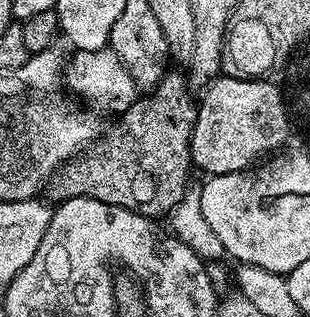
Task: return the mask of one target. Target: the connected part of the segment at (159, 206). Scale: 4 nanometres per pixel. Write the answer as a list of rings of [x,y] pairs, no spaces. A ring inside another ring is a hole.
[[[167,71],[164,78],[145,96],[137,97],[126,112],[115,119],[112,127],[76,157],[63,162],[47,180],[42,194],[49,203],[59,204],[71,198],[99,196],[111,206],[133,210],[153,220],[171,215],[183,200],[190,173],[194,170],[191,136],[197,114],[193,87],[180,71]]]

